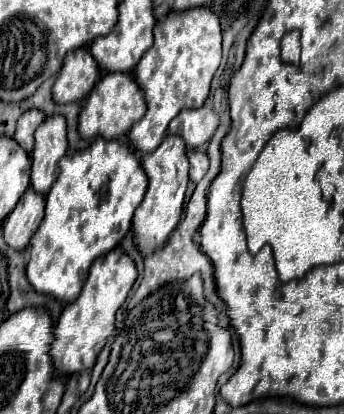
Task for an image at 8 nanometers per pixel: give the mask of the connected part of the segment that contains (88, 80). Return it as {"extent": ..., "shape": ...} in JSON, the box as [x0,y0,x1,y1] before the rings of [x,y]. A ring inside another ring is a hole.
{"extent":[52,48,100,104],"shape":[[[88,48],[72,50],[64,56],[64,66],[52,86],[52,100],[56,104],[82,102],[100,78],[100,68]]]}

